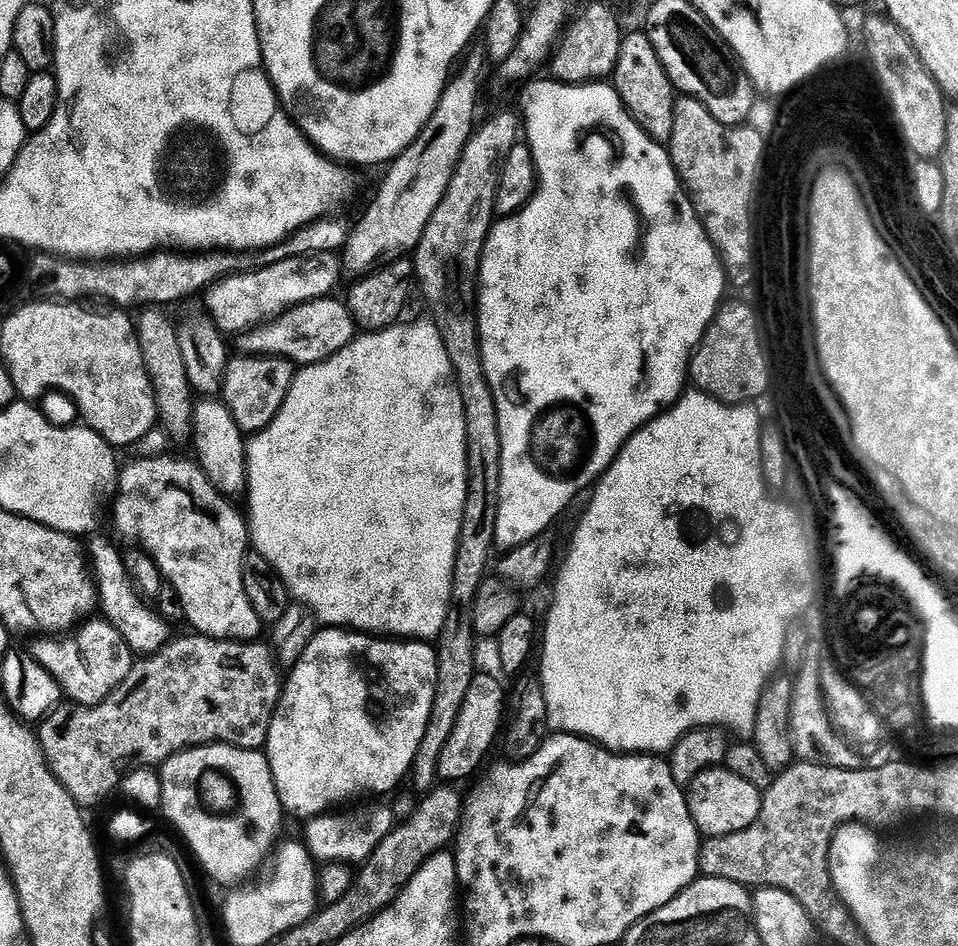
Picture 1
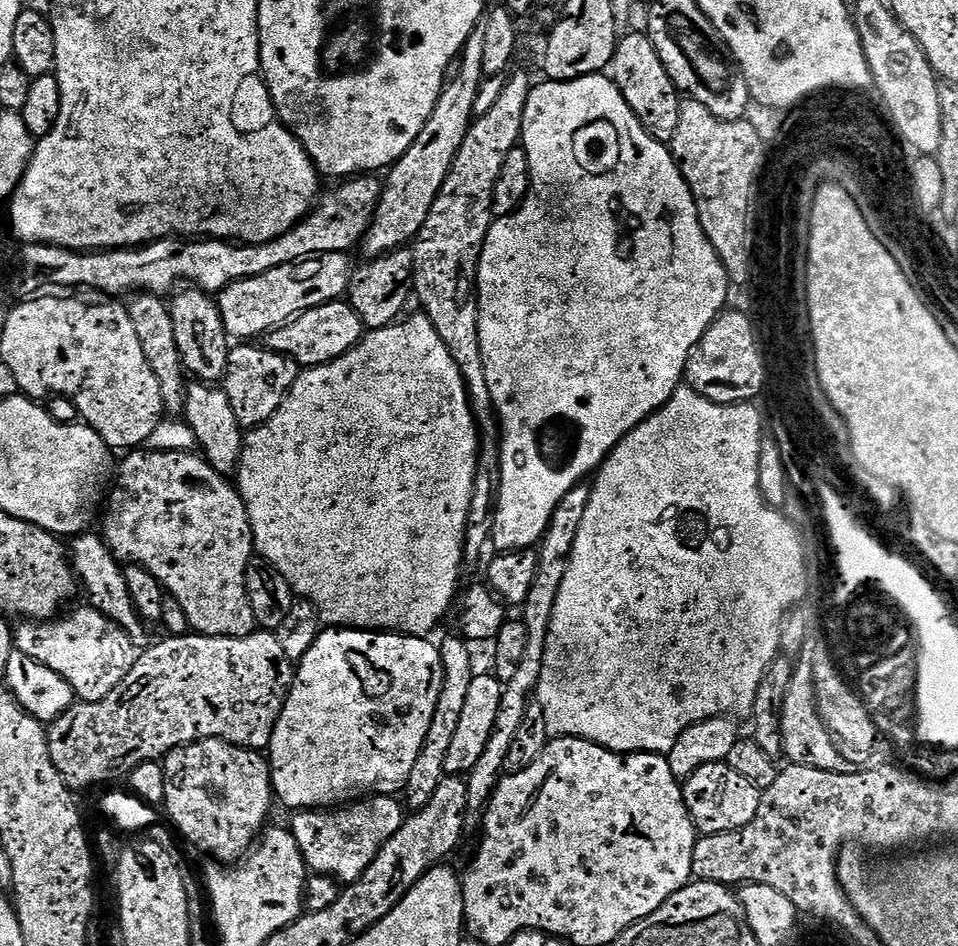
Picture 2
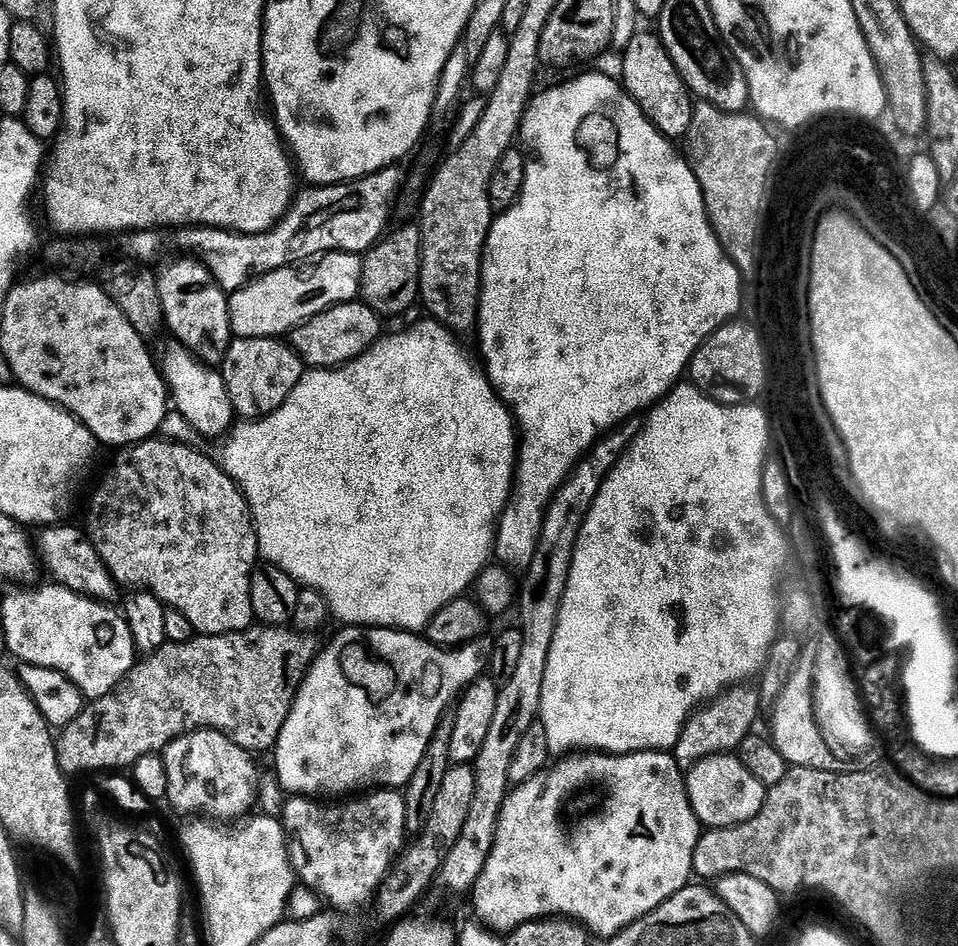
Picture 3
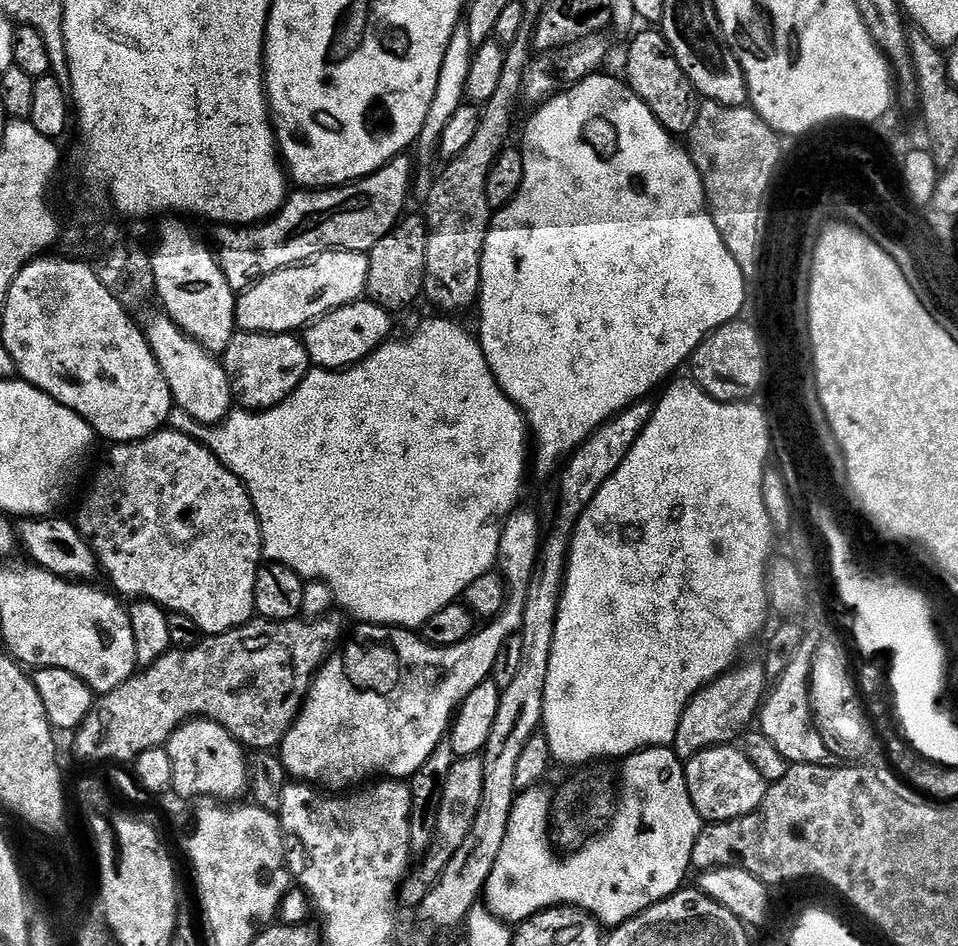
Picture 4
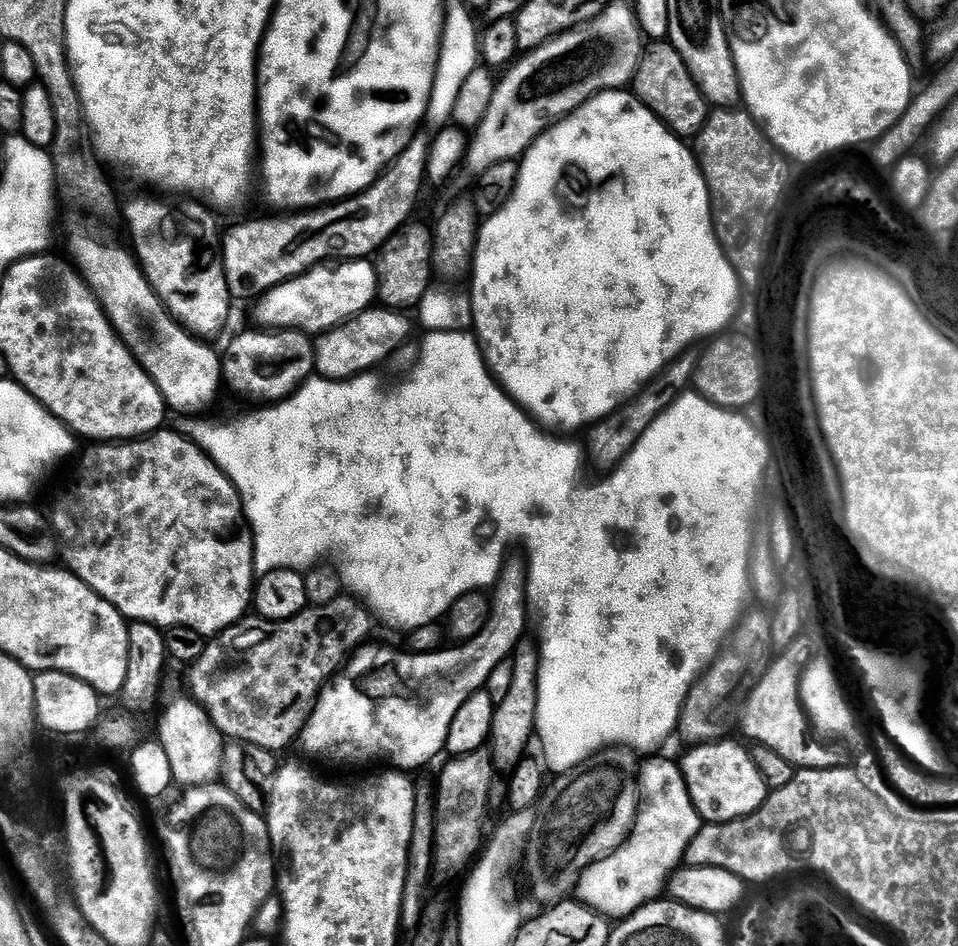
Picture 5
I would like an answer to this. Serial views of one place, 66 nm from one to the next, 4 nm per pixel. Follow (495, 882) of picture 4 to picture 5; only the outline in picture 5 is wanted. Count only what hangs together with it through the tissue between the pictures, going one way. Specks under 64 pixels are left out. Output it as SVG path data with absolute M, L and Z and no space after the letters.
M656 758L645 759L638 768L638 807L628 836L609 856L585 868L574 885L575 899L605 918L632 916L643 904L657 899L702 827L679 763L652 759Z

